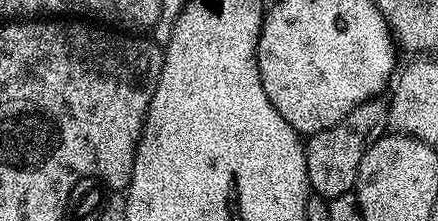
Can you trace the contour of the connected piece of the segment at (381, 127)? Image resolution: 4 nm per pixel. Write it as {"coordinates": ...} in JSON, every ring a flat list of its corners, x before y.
{"coordinates":[[382,99,365,101,360,103,360,107,348,111,348,115,340,119,340,123,319,133,309,134,305,142,306,166,311,190,317,196,329,199,353,190,358,181,360,159,364,159,373,141,377,141,387,132,386,106,387,102]]}

